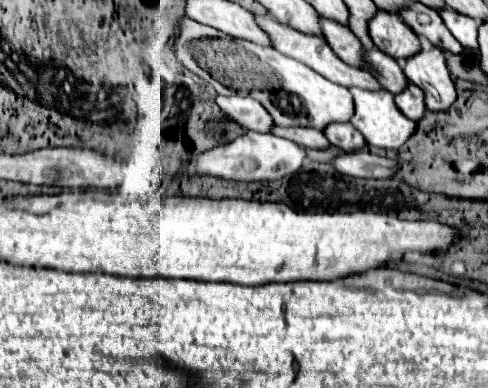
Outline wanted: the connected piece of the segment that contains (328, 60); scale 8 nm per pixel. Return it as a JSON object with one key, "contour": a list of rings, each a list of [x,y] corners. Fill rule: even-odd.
{"contour":[[[257,16],[257,20],[259,20],[259,24],[263,26],[263,30],[271,36],[275,50],[279,50],[279,52],[285,54],[285,56],[291,56],[291,58],[307,64],[309,68],[313,68],[315,72],[319,72],[321,76],[325,76],[327,80],[331,80],[331,82],[335,82],[335,84],[341,84],[341,86],[345,86],[345,88],[353,88],[353,86],[355,86],[355,88],[367,88],[367,90],[383,88],[383,86],[375,80],[375,76],[371,76],[371,72],[361,70],[361,68],[353,68],[353,66],[341,62],[341,58],[337,58],[337,56],[333,54],[333,50],[329,48],[329,44],[327,44],[323,38],[307,36],[307,34],[303,34],[303,32],[297,32],[297,30],[293,30],[291,26],[279,24],[279,22],[277,22],[275,18],[271,18],[271,16]]]}

